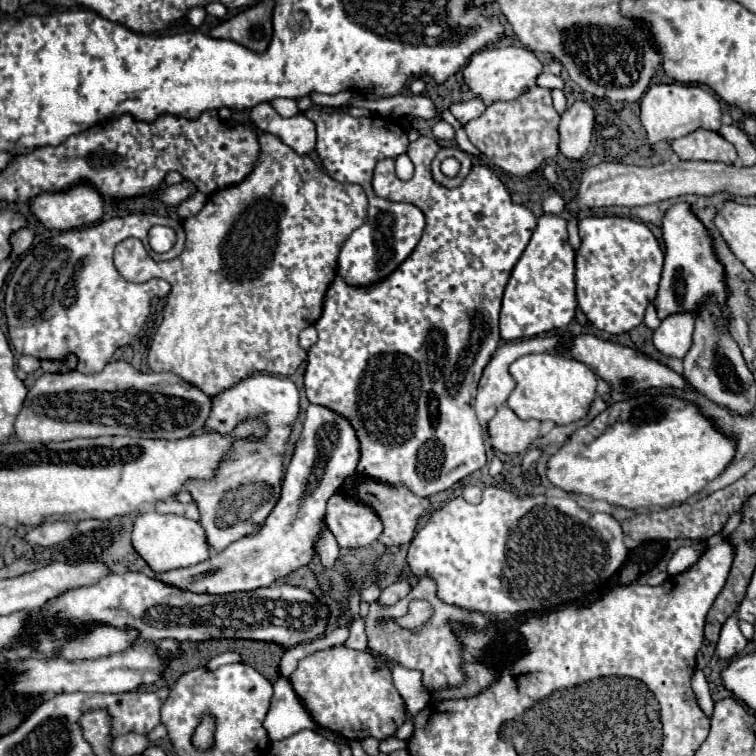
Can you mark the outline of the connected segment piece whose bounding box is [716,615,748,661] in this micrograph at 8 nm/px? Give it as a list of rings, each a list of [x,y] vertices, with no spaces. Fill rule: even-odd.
[[[732,615],[732,617],[724,623],[722,633],[720,633],[720,641],[718,641],[718,645],[716,645],[720,659],[728,659],[728,661],[734,659],[734,657],[746,647],[746,643],[748,643],[748,639],[742,635],[742,631],[740,631],[740,627],[738,627],[736,615]]]

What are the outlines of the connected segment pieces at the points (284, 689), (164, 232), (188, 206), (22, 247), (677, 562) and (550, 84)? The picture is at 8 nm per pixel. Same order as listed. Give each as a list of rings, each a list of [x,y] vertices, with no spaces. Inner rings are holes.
[[[284,677],[274,683],[274,697],[264,719],[264,727],[270,735],[270,741],[286,739],[302,729],[316,729],[316,723],[308,719],[308,711],[300,707],[300,699],[292,695],[292,687],[288,687],[288,679]]]
[[[156,225],[150,229],[148,233],[148,241],[150,241],[150,247],[156,251],[156,253],[166,253],[174,247],[176,243],[176,233],[174,229],[170,227],[162,227],[162,225]]]
[[[196,191],[196,193],[192,193],[188,199],[184,199],[184,201],[176,207],[176,211],[178,211],[180,219],[186,219],[186,217],[190,217],[190,215],[196,215],[196,213],[204,207],[204,203],[206,203],[206,195],[204,195],[202,191]]]
[[[18,229],[14,235],[12,235],[12,253],[10,253],[10,257],[12,259],[16,259],[16,257],[20,257],[30,245],[32,245],[32,239],[34,239],[34,231],[30,231],[30,229]]]
[[[696,541],[692,547],[680,547],[668,563],[668,573],[678,575],[678,573],[688,571],[698,561],[700,553],[702,553],[702,543],[700,541]]]
[[[543,71],[537,78],[536,84],[549,89],[563,89],[564,81],[561,76],[553,75],[550,71]]]

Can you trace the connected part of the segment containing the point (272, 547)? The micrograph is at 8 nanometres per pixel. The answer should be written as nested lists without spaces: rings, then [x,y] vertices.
[[[310,405],[306,409],[306,421],[304,421],[302,435],[296,443],[290,465],[286,467],[280,501],[274,507],[274,511],[268,515],[266,523],[260,525],[260,529],[254,535],[248,535],[248,537],[232,543],[222,553],[216,553],[216,555],[212,553],[206,561],[202,561],[194,567],[160,573],[160,575],[156,575],[156,579],[164,579],[164,583],[176,583],[176,587],[184,587],[186,591],[208,591],[212,595],[224,595],[224,593],[232,593],[232,591],[252,591],[258,587],[270,587],[276,579],[286,577],[290,571],[308,565],[310,559],[316,555],[314,543],[318,541],[318,535],[324,527],[326,503],[342,487],[344,479],[356,471],[358,461],[360,461],[360,441],[356,437],[354,427],[350,425],[350,421],[328,407]]]

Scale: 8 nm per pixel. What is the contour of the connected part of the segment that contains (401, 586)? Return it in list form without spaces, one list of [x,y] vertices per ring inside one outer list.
[[[400,577],[398,583],[386,587],[386,589],[380,593],[378,603],[380,603],[380,605],[394,605],[394,603],[398,603],[402,597],[406,597],[408,591],[410,591],[408,579],[406,579],[406,577]]]

